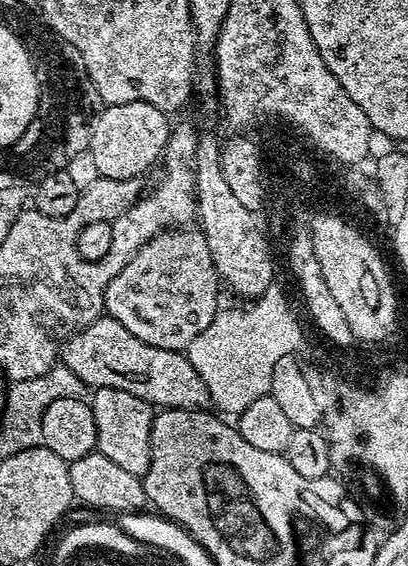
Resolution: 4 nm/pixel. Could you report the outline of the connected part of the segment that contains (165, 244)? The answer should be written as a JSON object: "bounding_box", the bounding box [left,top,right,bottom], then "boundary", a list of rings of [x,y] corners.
{"bounding_box":[105,227,219,351],"boundary":[[[173,227],[155,235],[107,283],[105,313],[151,347],[185,351],[216,317],[217,283],[219,276],[204,234],[193,227]]]}

